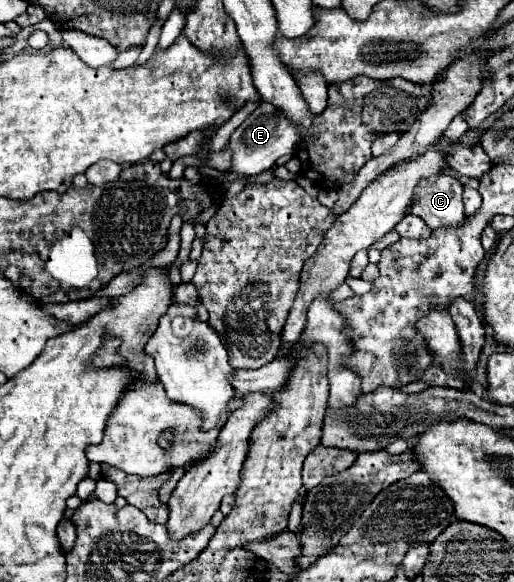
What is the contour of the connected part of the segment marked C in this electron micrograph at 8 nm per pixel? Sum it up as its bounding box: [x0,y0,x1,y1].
[408,174,466,230]

